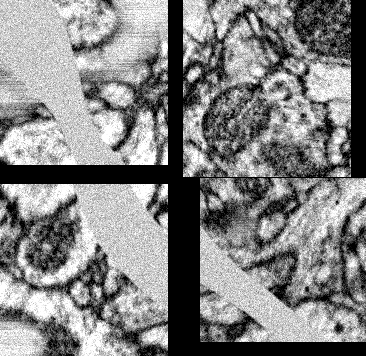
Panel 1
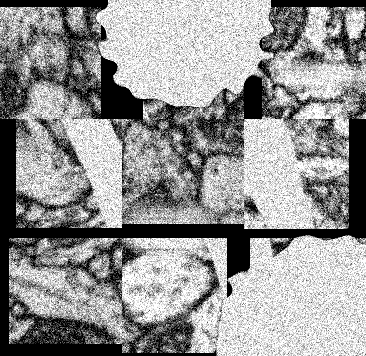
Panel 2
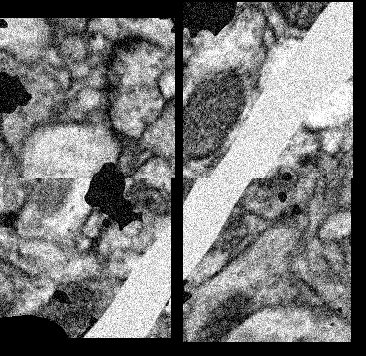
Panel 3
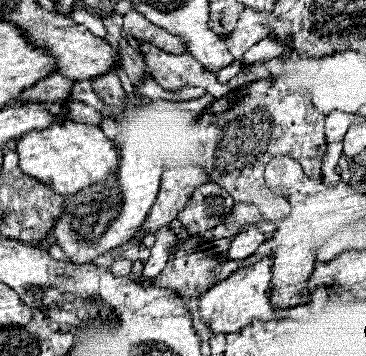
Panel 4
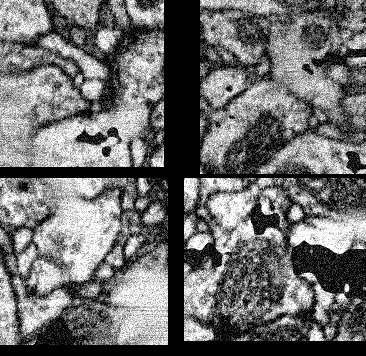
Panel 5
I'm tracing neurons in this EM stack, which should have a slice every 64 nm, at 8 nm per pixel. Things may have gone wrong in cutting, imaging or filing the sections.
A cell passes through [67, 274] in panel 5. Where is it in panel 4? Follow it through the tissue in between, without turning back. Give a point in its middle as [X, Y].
[100, 221]

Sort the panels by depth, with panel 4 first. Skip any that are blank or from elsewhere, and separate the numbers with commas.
4, 1, 2, 3, 5

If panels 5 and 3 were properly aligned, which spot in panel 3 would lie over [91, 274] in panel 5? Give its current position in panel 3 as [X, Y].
[73, 252]

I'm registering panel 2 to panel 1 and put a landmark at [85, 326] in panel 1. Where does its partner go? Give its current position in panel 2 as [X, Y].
[100, 295]

